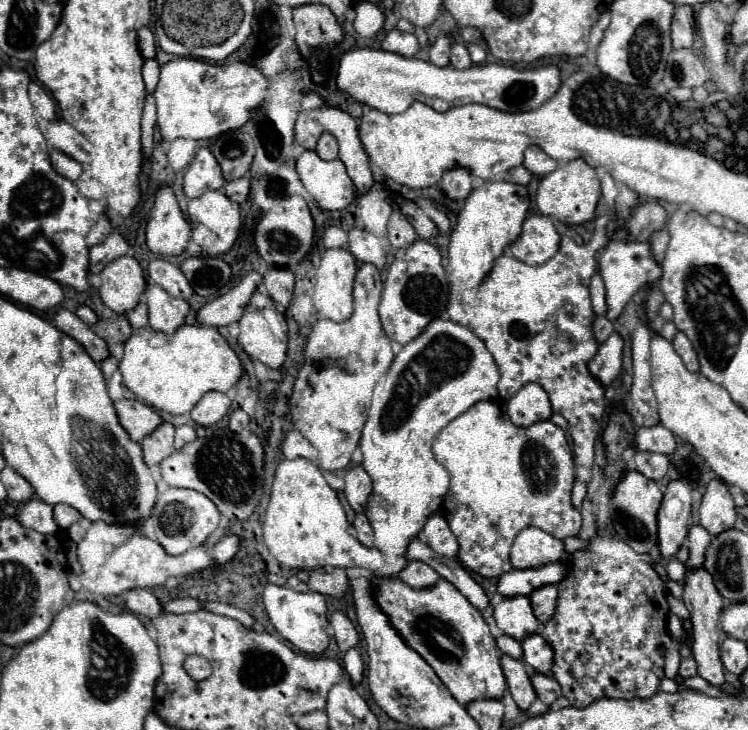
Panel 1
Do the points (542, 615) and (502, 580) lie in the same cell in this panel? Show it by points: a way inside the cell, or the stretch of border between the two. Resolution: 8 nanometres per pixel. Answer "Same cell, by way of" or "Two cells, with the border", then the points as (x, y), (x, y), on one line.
Two cells, with the border (529, 595), (535, 589), (543, 587), (543, 585), (557, 584)

